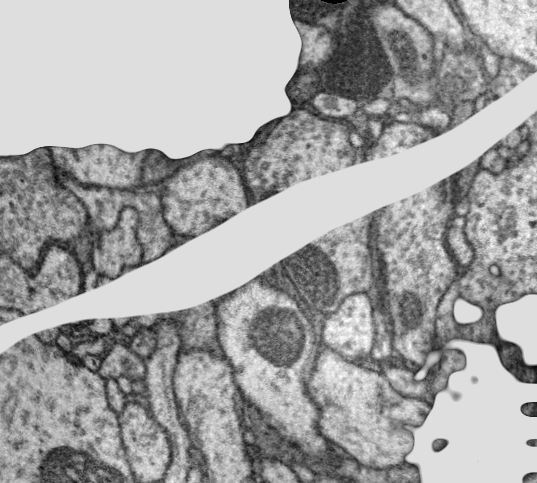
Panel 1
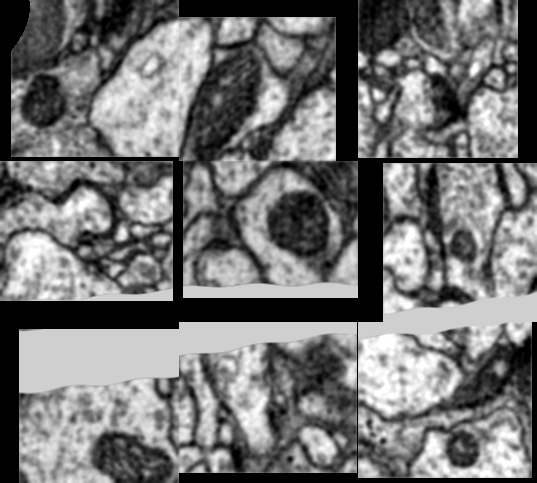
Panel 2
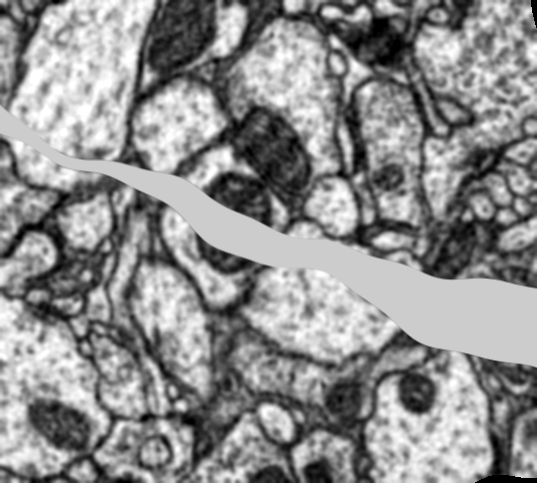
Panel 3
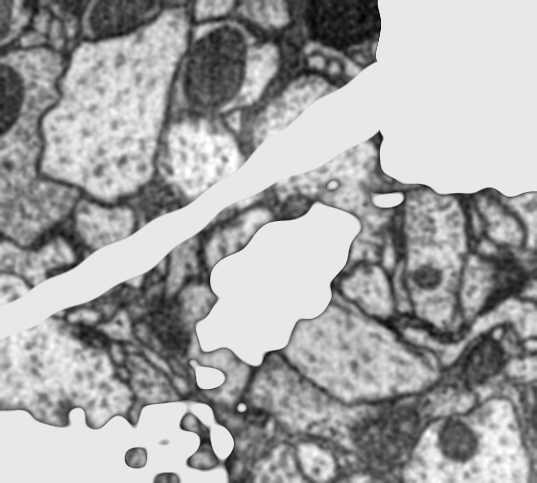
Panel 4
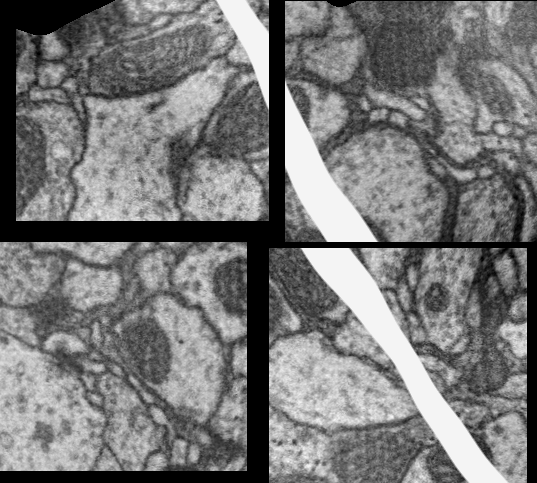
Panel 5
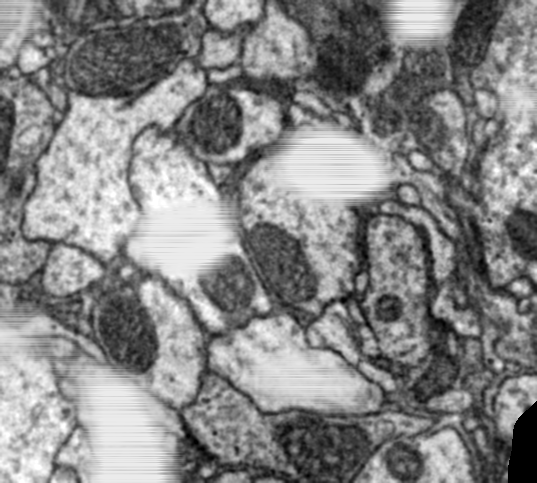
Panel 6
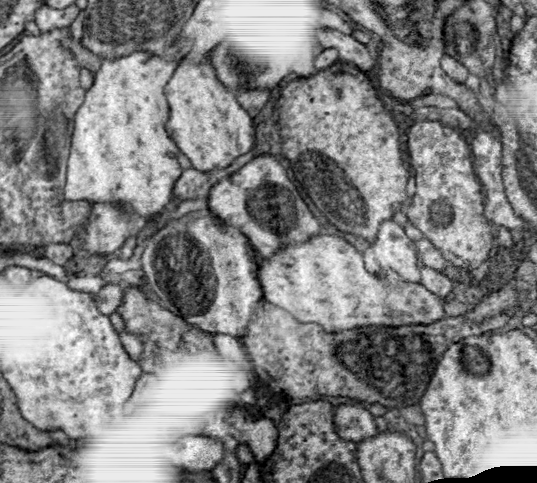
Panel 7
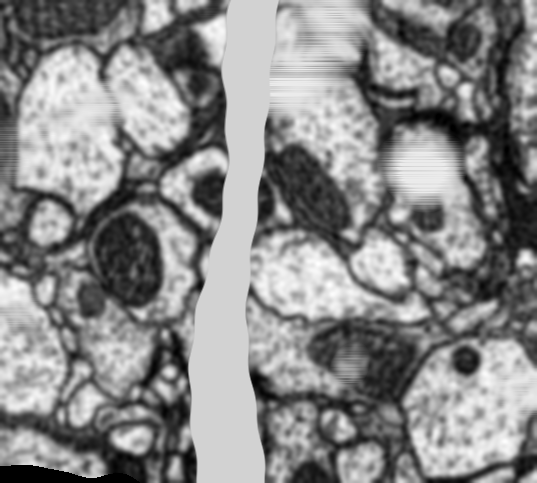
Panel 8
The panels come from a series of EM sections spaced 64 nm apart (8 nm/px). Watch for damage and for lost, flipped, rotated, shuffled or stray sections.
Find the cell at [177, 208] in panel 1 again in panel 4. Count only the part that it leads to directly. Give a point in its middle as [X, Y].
[198, 160]

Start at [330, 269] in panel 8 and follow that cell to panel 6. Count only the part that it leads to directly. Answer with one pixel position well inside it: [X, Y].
[268, 358]

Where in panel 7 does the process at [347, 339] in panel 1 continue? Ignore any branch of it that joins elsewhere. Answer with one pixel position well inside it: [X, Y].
[393, 251]

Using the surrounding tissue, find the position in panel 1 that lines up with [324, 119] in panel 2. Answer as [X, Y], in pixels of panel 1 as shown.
[306, 146]

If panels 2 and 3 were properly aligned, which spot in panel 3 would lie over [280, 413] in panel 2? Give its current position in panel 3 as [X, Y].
[231, 384]

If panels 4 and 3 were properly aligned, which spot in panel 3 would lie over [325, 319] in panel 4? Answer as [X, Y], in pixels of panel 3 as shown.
[287, 280]

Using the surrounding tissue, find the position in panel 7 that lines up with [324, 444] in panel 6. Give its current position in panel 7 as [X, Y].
[395, 359]

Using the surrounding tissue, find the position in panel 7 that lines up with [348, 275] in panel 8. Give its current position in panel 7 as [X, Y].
[365, 278]

